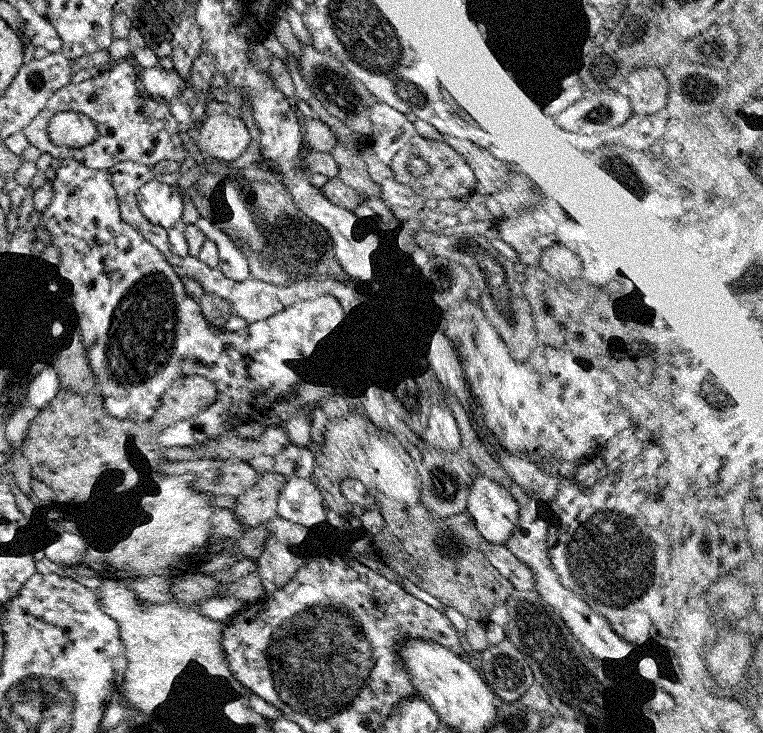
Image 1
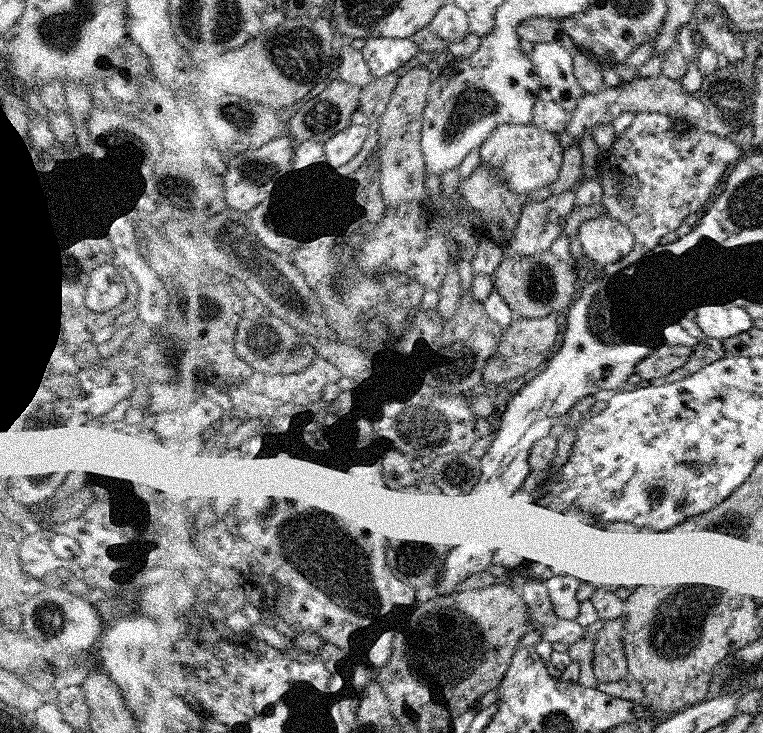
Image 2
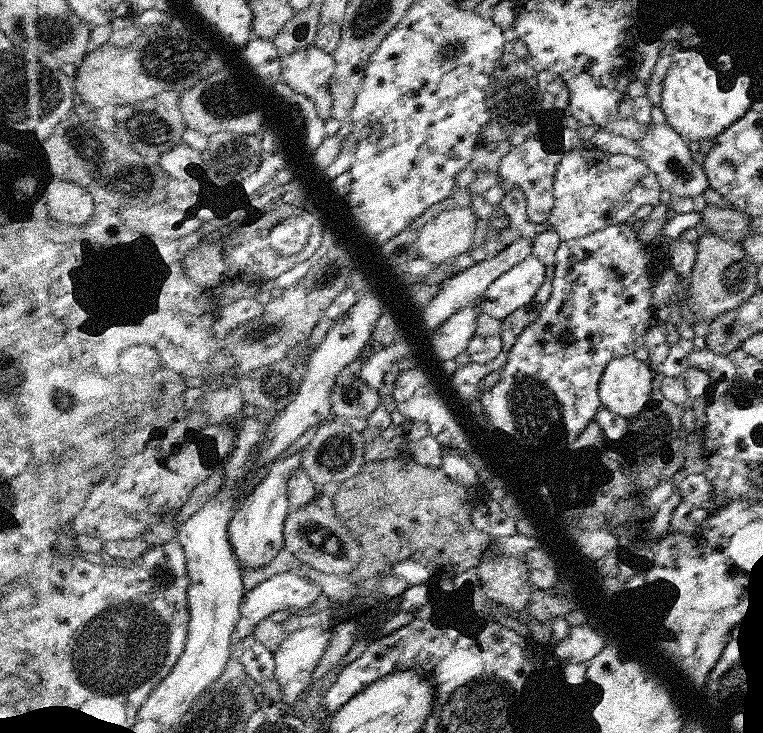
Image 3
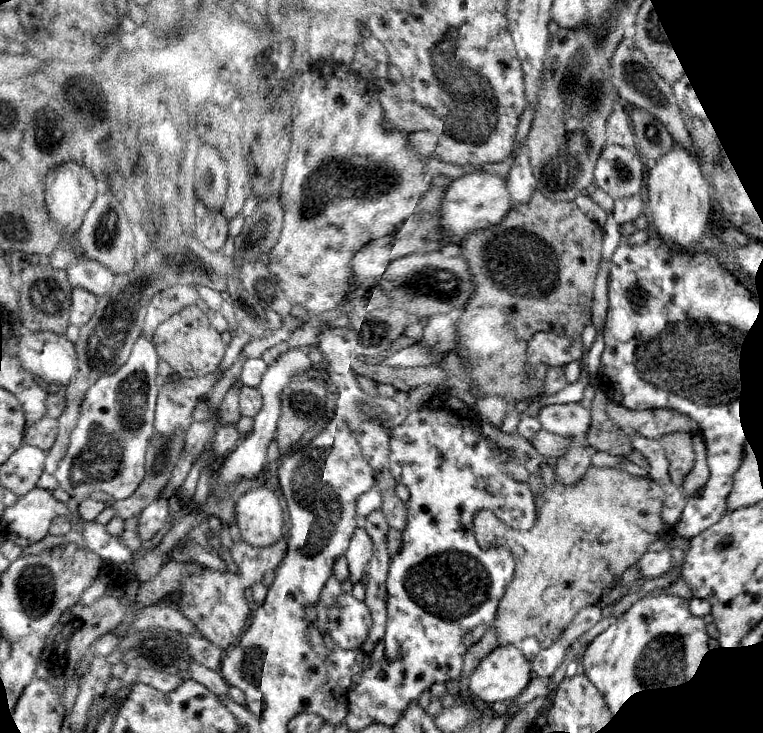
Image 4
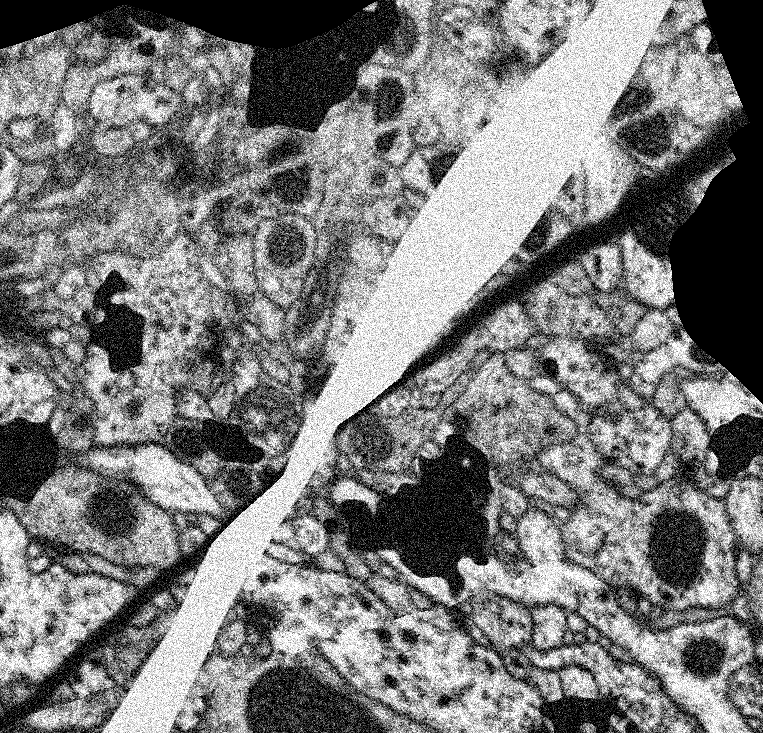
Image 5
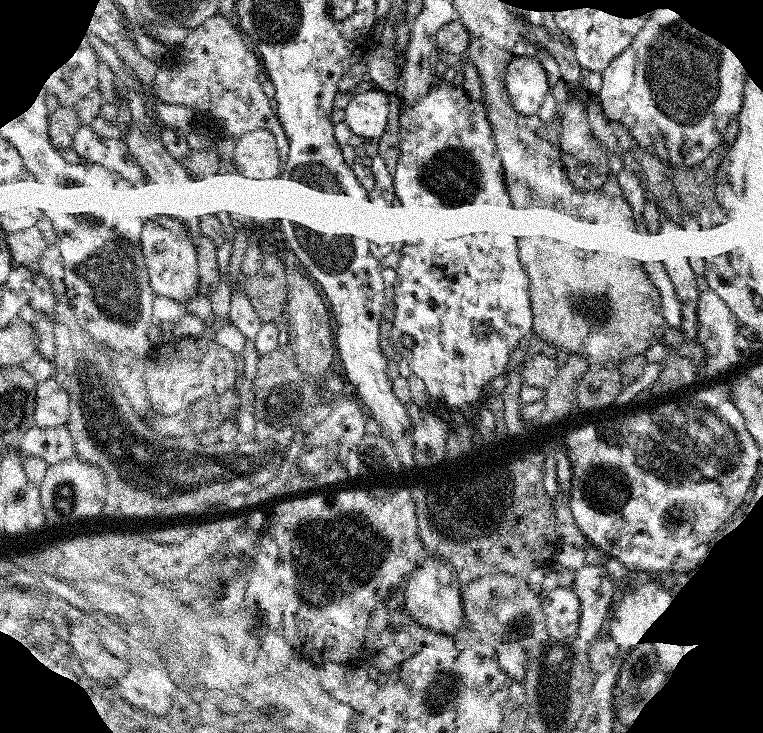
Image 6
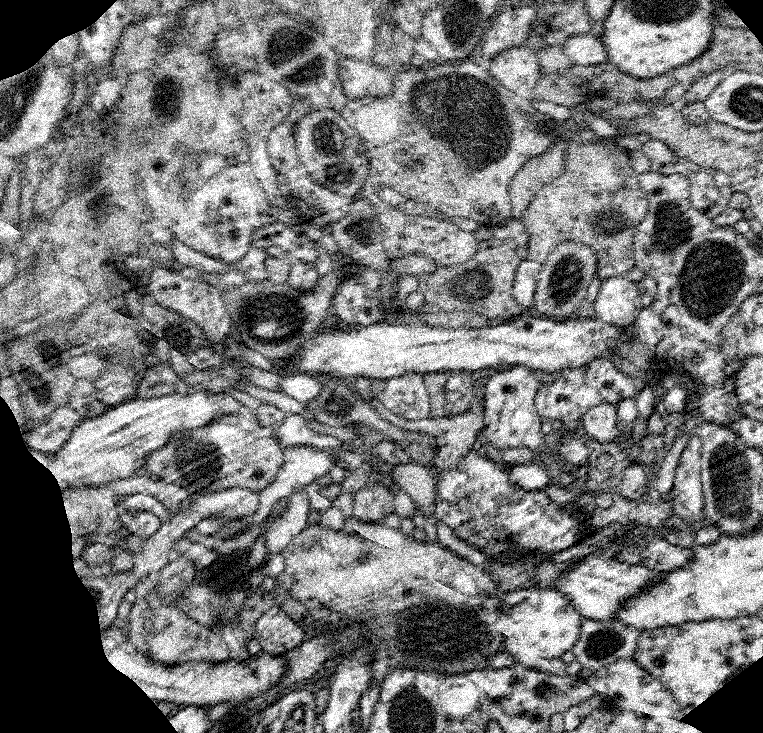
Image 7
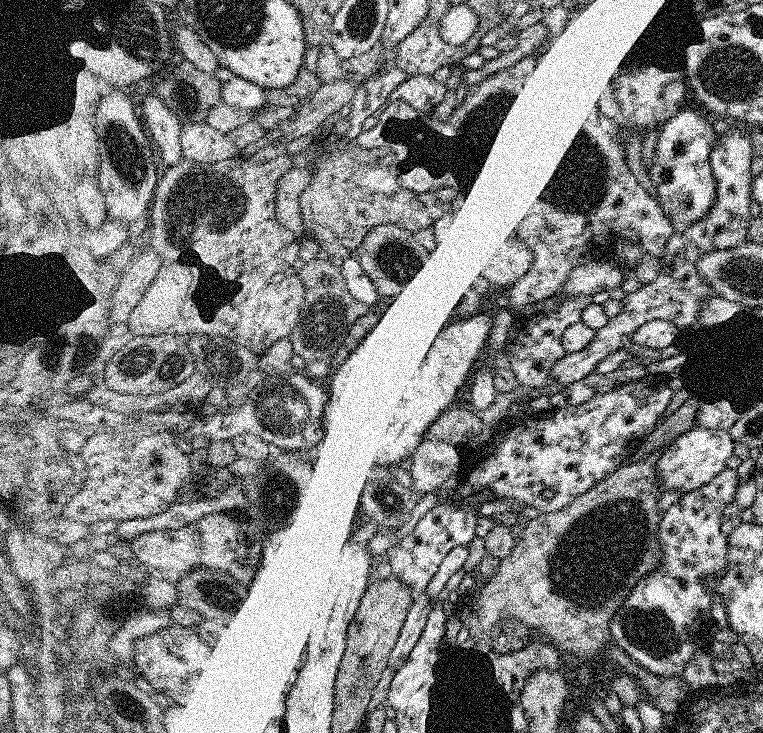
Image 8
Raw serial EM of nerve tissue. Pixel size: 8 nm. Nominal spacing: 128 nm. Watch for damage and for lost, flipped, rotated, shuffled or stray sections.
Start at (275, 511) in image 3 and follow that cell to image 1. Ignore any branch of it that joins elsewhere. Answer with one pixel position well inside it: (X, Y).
(491, 510)

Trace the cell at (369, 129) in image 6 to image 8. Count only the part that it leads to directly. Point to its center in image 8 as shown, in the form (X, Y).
(659, 335)

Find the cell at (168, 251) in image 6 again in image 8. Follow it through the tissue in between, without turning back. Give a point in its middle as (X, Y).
(562, 178)

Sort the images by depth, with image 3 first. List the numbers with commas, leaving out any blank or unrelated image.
3, 1, 4, 6, 2, 5, 8, 7

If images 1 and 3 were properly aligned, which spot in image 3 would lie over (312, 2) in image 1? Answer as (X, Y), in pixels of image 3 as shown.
(325, 111)

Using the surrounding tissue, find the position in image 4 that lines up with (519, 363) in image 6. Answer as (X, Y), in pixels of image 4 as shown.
(523, 450)

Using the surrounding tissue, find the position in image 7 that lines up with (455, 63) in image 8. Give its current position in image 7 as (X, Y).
(750, 213)

